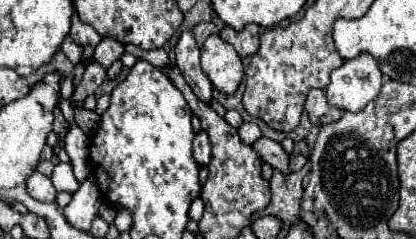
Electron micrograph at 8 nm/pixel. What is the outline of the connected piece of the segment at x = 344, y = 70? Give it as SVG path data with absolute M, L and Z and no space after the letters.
M363 52L331 72L331 84L325 90L327 102L339 110L359 112L379 94L381 84L383 74L377 62Z

